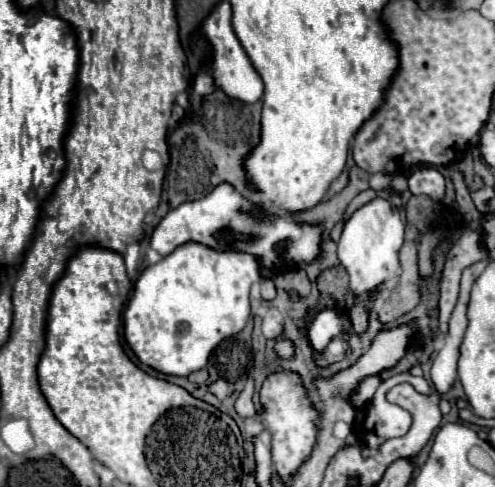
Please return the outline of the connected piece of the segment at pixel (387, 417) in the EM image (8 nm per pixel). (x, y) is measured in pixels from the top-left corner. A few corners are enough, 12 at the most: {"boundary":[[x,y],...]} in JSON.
{"boundary":[[397,374],[379,384],[363,418],[363,442],[375,450],[407,434],[411,414],[385,400],[391,386],[409,382],[429,392],[427,380]]}

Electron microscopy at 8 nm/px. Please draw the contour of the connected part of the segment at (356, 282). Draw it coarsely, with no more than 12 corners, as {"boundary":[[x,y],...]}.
{"boundary":[[385,198],[353,212],[339,260],[355,294],[399,268],[403,222]]}

